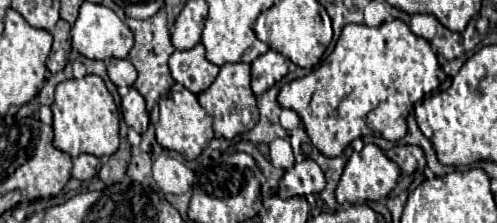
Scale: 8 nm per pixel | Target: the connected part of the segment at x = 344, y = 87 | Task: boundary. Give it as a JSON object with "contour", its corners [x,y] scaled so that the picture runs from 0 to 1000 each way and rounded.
{"contour":[[[791,85],[763,121],[738,121],[734,103],[694,112],[670,238],[622,336],[569,381],[557,453],[565,480],[602,507],[618,605],[650,695],[678,704],[710,623],[730,605],[767,605],[783,632],[803,632],[819,596],[819,516],[827,480],[883,399],[887,336],[897,345],[865,188],[831,157],[807,85]]]}

